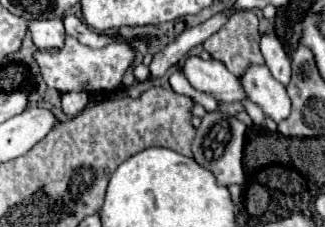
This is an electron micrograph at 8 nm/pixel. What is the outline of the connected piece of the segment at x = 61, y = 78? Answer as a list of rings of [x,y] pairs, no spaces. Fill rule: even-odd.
[[[67,36],[61,50],[37,50],[33,54],[39,64],[41,76],[47,86],[57,88],[59,92],[115,92],[121,88],[125,72],[135,60],[135,48],[125,42],[111,42],[99,50],[93,50],[81,44],[77,38]]]

